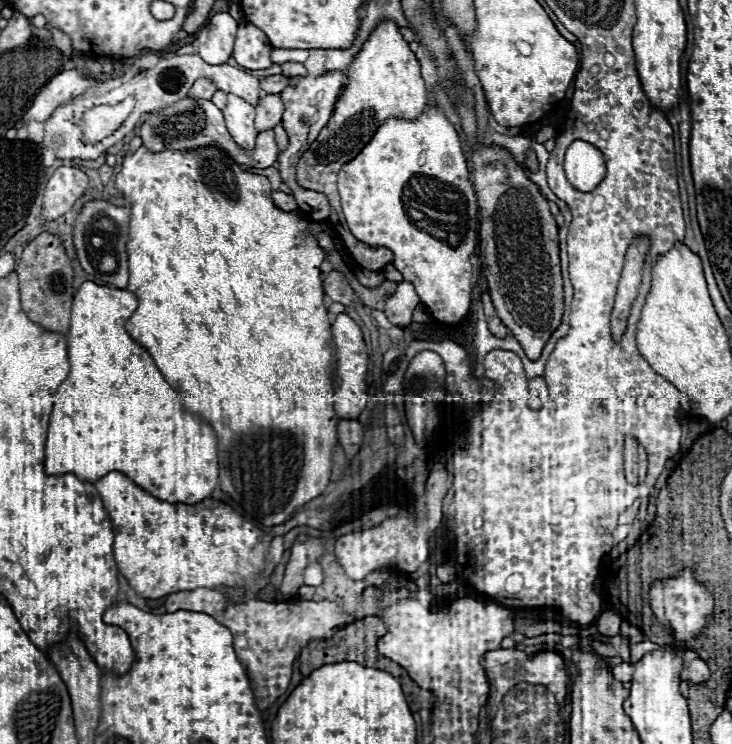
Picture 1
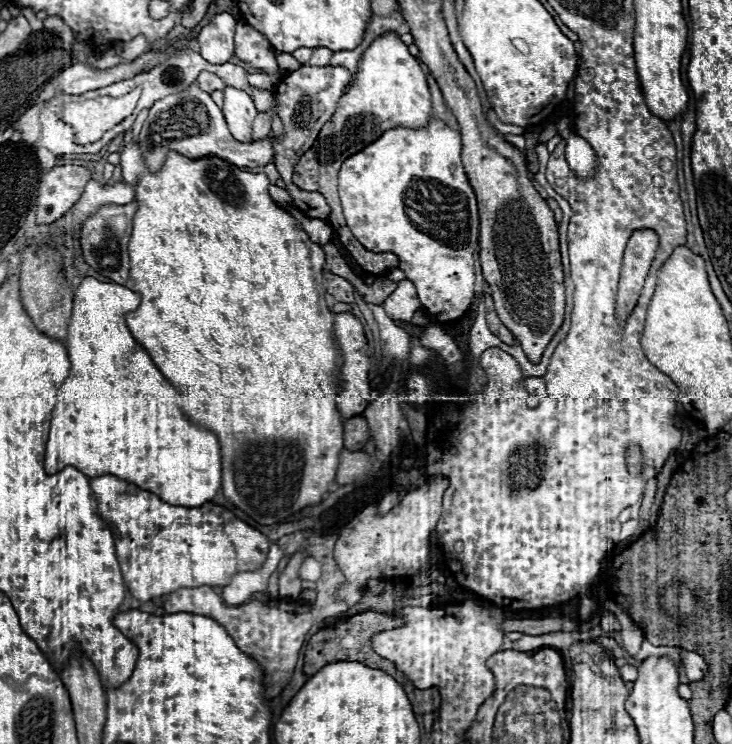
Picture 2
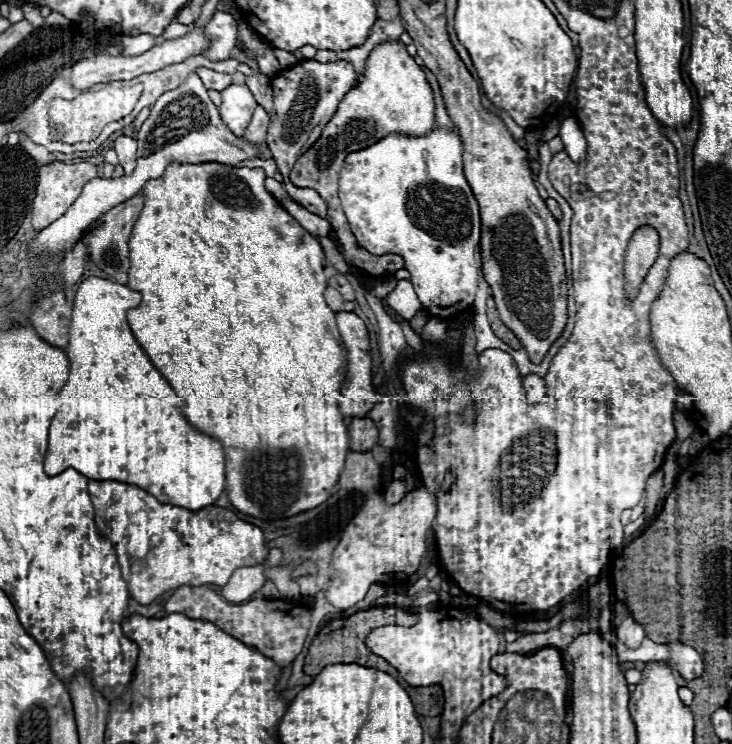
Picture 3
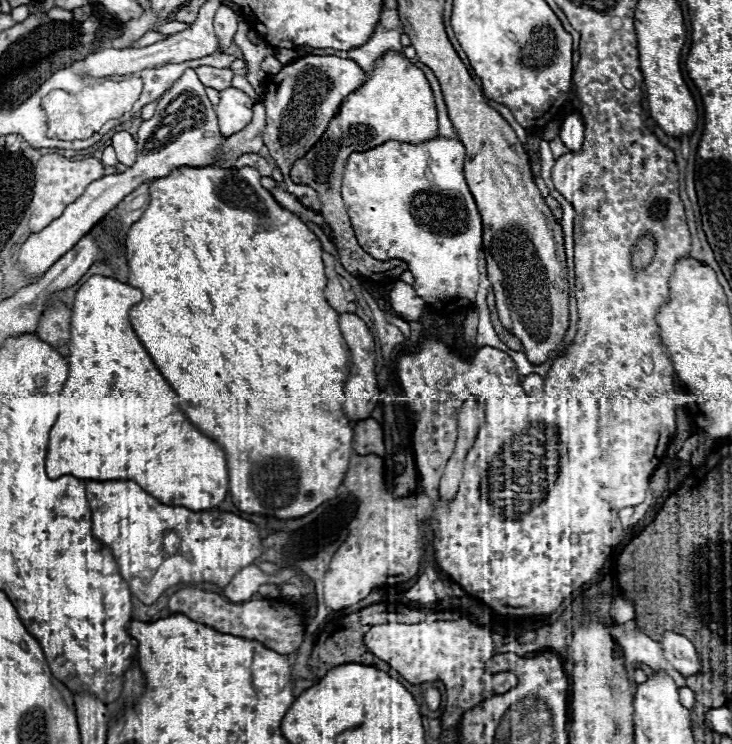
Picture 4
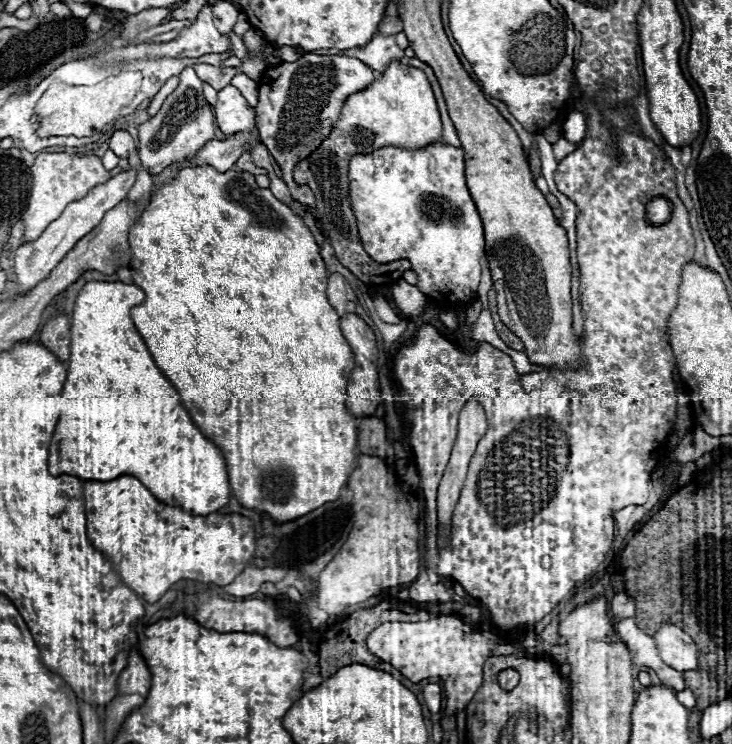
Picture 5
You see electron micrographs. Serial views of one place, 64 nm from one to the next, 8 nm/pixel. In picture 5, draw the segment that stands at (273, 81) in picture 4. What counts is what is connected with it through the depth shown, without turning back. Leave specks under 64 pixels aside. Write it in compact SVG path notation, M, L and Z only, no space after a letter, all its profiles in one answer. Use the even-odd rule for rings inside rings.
M304 54L298 62L282 62L276 68L264 72L258 94L258 132L262 144L270 150L278 166L282 168L284 182L292 192L292 198L304 206L316 206L314 192L308 186L300 186L292 178L294 166L314 152L336 124L346 98L364 90L374 80L374 70L350 56L316 56Z

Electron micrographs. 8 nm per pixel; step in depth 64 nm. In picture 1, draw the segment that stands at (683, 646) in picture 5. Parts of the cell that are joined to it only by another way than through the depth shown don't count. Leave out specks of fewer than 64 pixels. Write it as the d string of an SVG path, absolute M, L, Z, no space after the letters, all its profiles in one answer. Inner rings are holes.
M696 658L690 662L690 682L692 684L700 684L700 682L706 682L710 678L710 670L706 666L704 660Z

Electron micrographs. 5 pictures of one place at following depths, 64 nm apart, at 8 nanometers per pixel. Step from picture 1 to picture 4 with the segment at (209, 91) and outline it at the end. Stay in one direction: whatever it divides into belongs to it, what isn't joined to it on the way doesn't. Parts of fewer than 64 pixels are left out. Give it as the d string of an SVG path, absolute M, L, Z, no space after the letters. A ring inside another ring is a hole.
M198 66L196 68L196 74L200 78L200 82L208 88L214 88L214 90L224 90L230 86L230 80L232 80L232 70L218 70L218 68L212 68L212 66Z

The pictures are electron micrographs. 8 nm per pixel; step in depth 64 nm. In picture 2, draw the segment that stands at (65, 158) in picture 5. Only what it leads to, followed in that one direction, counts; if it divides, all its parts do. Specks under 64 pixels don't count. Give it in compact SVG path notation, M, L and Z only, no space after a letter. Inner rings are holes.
M54 166L42 174L38 188L38 224L52 224L62 218L84 192L90 180L90 170L84 166Z

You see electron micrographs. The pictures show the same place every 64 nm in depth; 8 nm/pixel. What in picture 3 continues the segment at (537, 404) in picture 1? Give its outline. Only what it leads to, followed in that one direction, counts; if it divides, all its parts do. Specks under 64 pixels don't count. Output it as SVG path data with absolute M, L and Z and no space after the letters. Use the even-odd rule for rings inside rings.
M528 374L528 376L524 376L524 392L526 392L526 400L530 404L542 402L544 394L548 394L546 382L540 376L536 376L536 374Z

